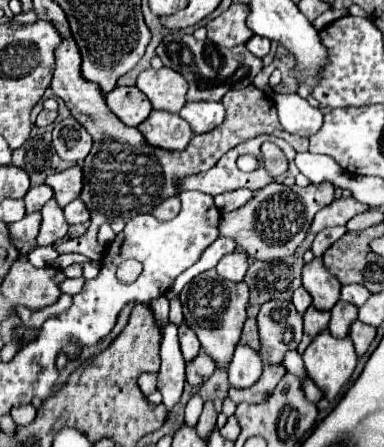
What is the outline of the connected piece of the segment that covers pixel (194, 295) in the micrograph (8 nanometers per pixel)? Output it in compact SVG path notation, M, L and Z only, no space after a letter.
M215 270L203 272L195 276L179 294L183 304L183 316L189 326L193 326L201 348L215 360L217 366L229 364L235 346L239 344L243 324L247 320L247 302L249 302L249 288L245 282L229 282L219 278Z

